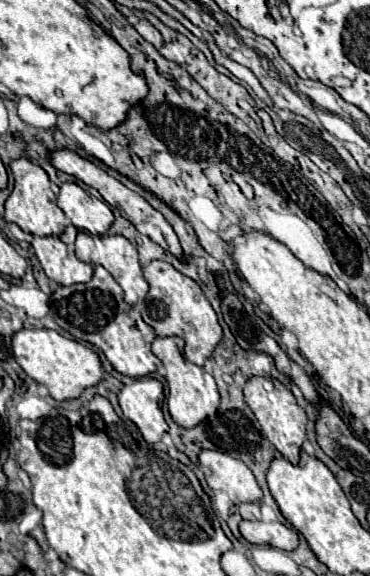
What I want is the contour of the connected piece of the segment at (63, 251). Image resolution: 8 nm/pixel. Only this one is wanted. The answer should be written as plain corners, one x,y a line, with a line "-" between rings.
34,237
32,249
44,269
44,273
60,283
60,285
74,285
74,283
88,283
92,277
92,265
68,255
68,247
60,241
60,237

